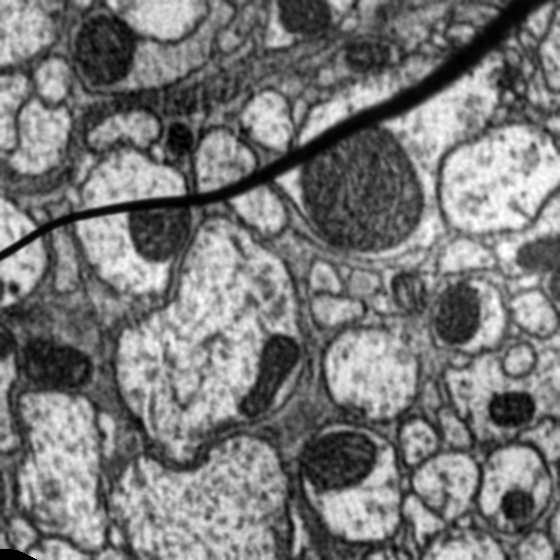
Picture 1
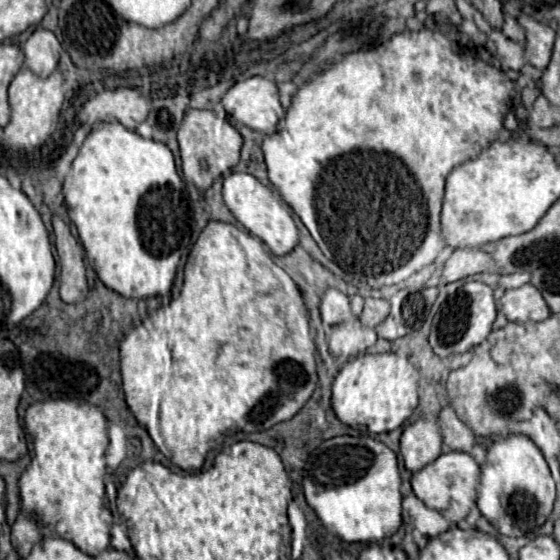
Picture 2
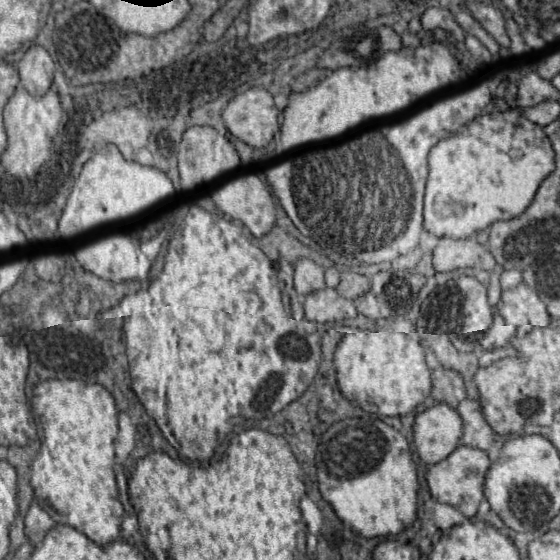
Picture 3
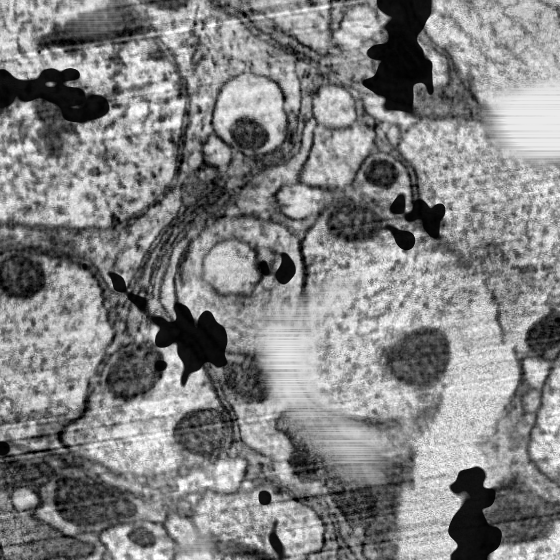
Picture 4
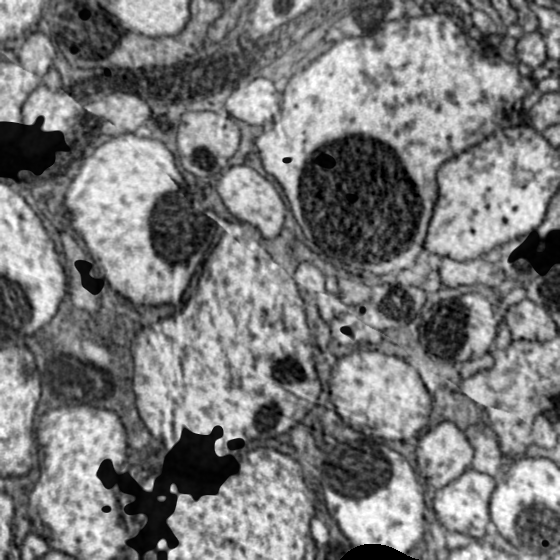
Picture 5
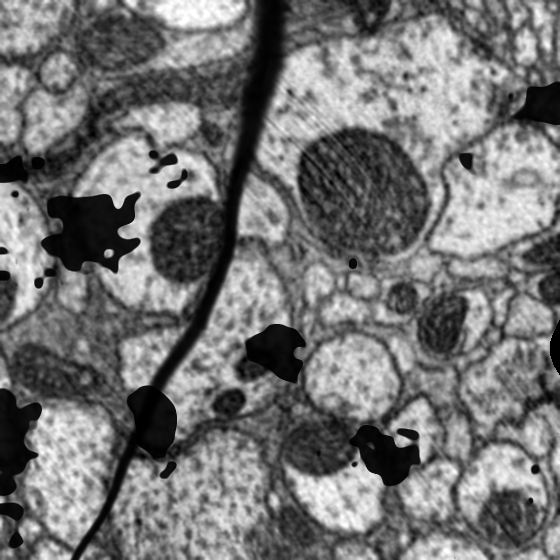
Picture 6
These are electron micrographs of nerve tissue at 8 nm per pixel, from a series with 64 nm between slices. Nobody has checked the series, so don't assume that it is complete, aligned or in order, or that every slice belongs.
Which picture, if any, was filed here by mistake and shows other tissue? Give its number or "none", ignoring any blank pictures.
4

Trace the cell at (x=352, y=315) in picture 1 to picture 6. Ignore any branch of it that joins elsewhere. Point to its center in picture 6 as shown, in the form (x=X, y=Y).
(x=340, y=308)

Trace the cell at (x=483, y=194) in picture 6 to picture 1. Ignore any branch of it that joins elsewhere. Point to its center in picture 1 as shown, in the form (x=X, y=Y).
(x=497, y=185)

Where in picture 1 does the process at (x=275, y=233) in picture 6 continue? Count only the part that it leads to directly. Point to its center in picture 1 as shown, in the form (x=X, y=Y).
(x=258, y=204)

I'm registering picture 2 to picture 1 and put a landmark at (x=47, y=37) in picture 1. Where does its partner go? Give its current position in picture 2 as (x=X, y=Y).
(x=36, y=12)

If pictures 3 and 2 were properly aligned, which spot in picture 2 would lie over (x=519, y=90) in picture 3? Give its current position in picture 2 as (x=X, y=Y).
(x=530, y=113)

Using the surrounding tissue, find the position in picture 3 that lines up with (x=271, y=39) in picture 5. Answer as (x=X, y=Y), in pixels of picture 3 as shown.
(x=270, y=44)

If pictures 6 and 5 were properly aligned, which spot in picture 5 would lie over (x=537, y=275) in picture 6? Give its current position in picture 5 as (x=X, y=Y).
(x=534, y=278)

